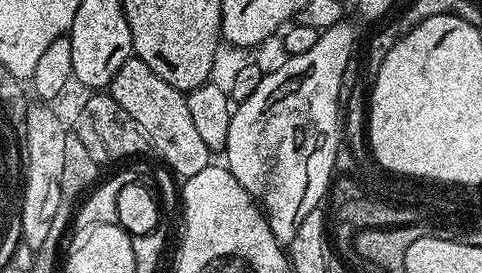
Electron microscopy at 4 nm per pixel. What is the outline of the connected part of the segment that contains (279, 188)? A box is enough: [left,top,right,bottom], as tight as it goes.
[226,23,356,247]

